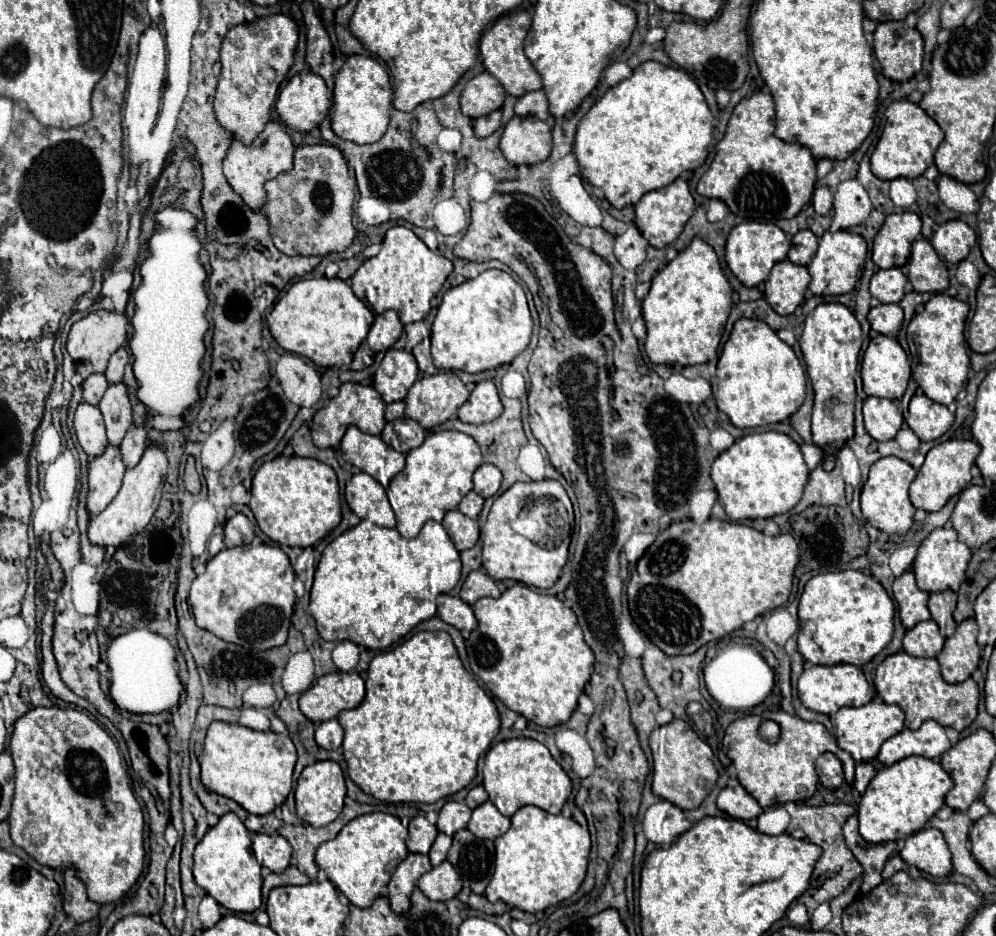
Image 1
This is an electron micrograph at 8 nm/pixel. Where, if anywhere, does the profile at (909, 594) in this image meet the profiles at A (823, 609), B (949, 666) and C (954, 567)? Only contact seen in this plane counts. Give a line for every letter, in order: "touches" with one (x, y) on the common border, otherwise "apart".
A: touches (896, 605)
B: apart
C: touches (916, 582)

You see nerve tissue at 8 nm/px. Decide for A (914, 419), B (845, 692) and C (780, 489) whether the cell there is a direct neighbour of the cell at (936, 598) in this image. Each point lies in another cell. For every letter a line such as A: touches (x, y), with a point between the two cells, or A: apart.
A: apart
B: apart
C: apart

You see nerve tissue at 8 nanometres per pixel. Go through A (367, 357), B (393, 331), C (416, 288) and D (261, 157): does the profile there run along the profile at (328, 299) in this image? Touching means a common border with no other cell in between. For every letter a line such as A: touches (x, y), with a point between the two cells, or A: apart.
A: touches (354, 353)
B: touches (370, 327)
C: touches (362, 299)
D: apart

